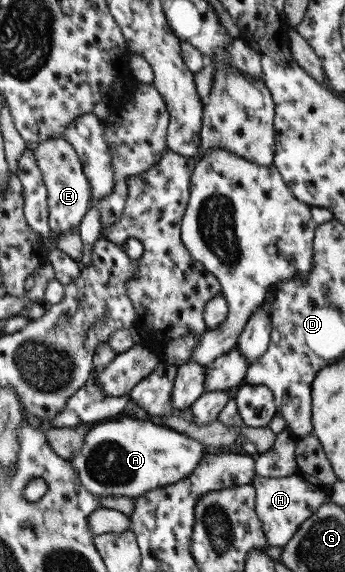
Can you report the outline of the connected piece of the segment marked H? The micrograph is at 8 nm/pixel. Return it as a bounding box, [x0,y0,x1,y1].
[251,470,329,547]

